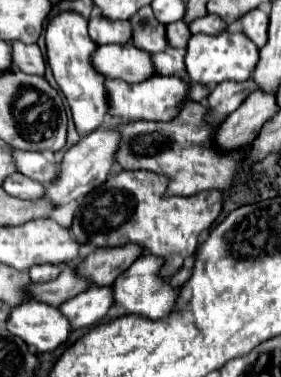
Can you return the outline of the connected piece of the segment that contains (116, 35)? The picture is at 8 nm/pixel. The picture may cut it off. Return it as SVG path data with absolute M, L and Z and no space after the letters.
M96 16L88 22L88 34L96 44L124 44L132 38L132 26L130 20L106 22L106 18Z

